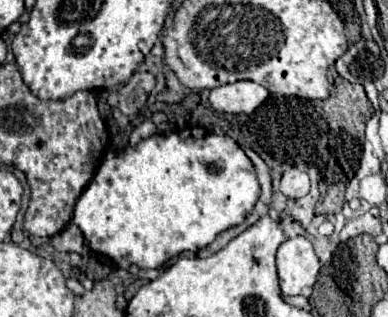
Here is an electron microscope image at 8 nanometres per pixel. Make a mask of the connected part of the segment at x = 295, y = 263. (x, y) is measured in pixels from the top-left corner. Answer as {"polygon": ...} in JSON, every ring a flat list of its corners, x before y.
{"polygon":[[304,235,286,239,276,253,282,295,300,295,316,283,320,271,318,255]]}

